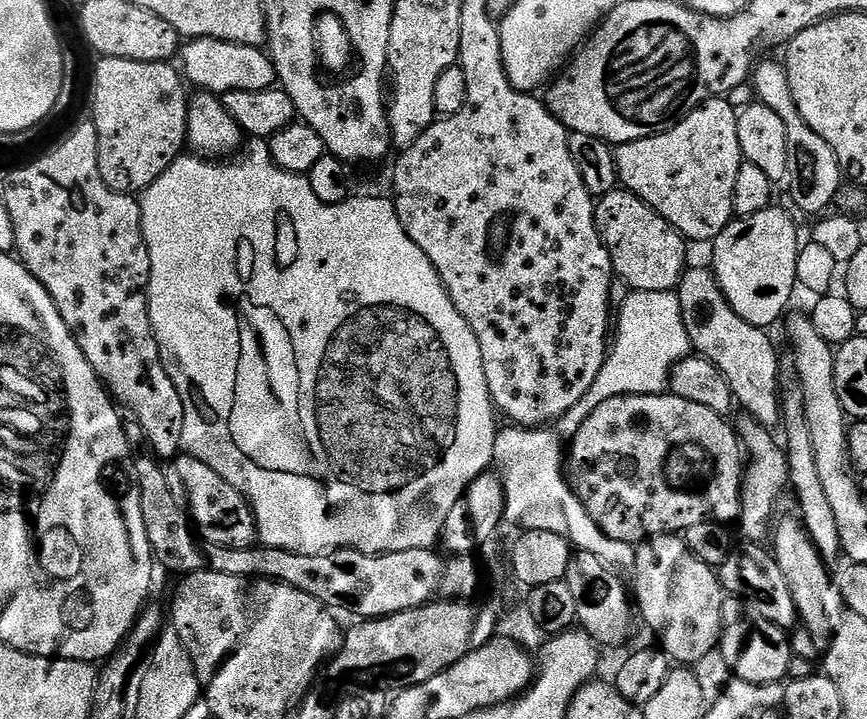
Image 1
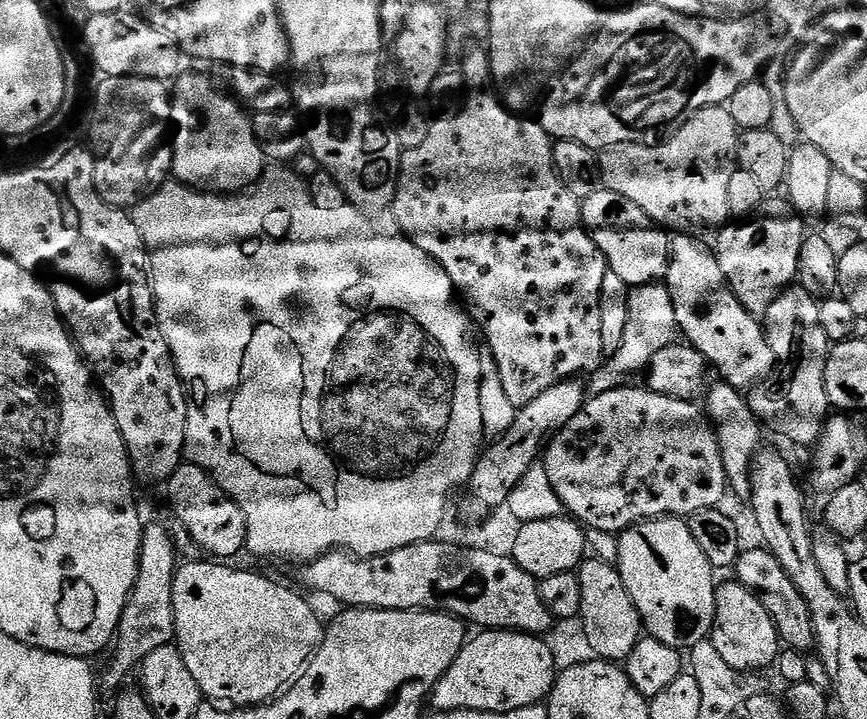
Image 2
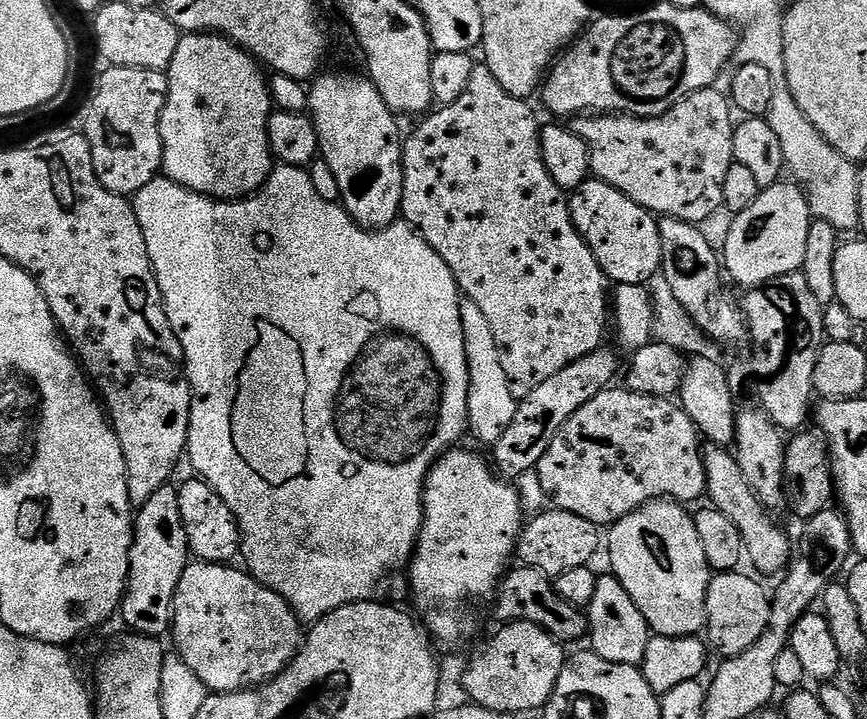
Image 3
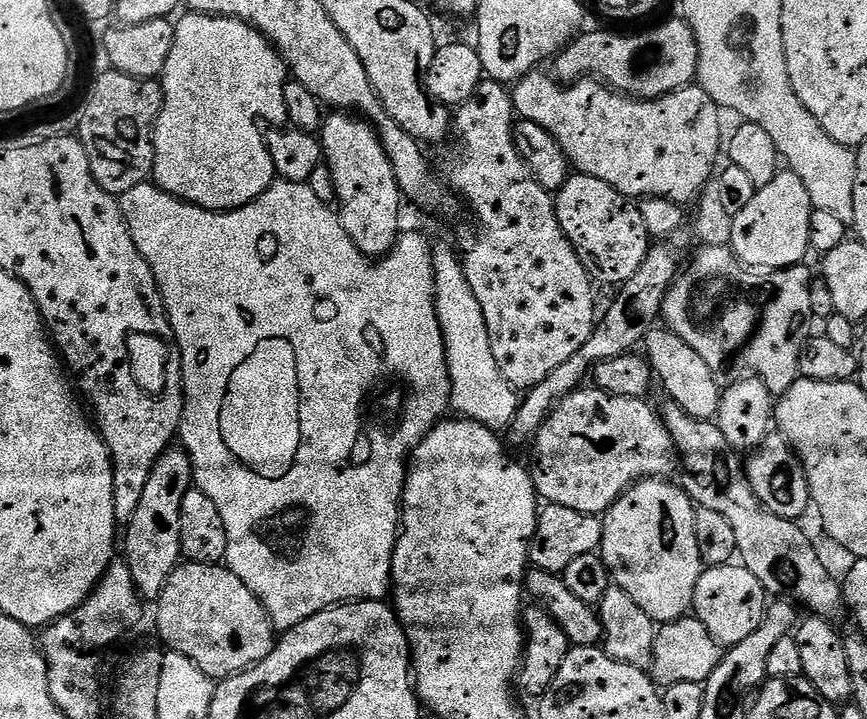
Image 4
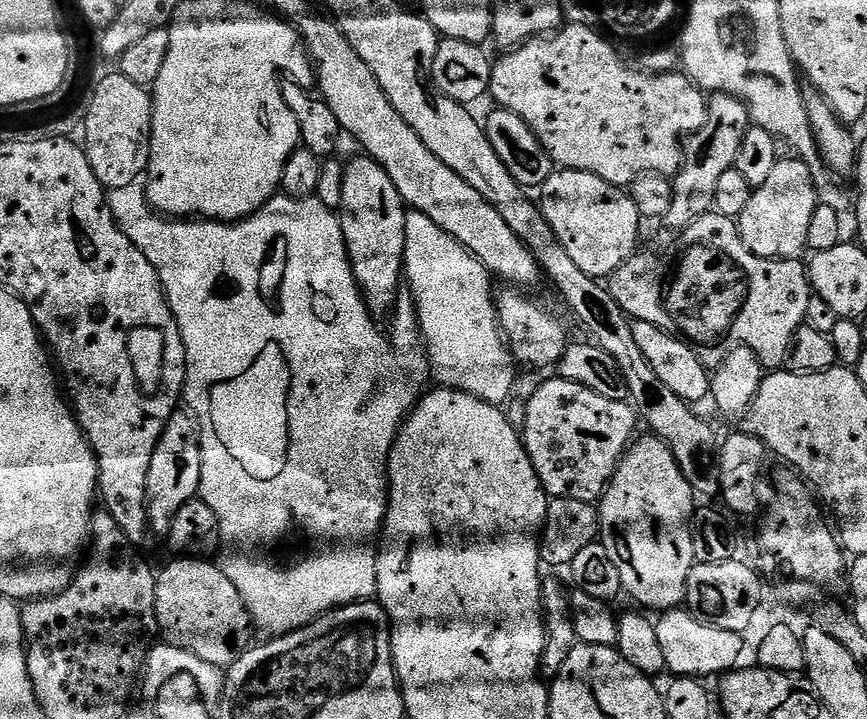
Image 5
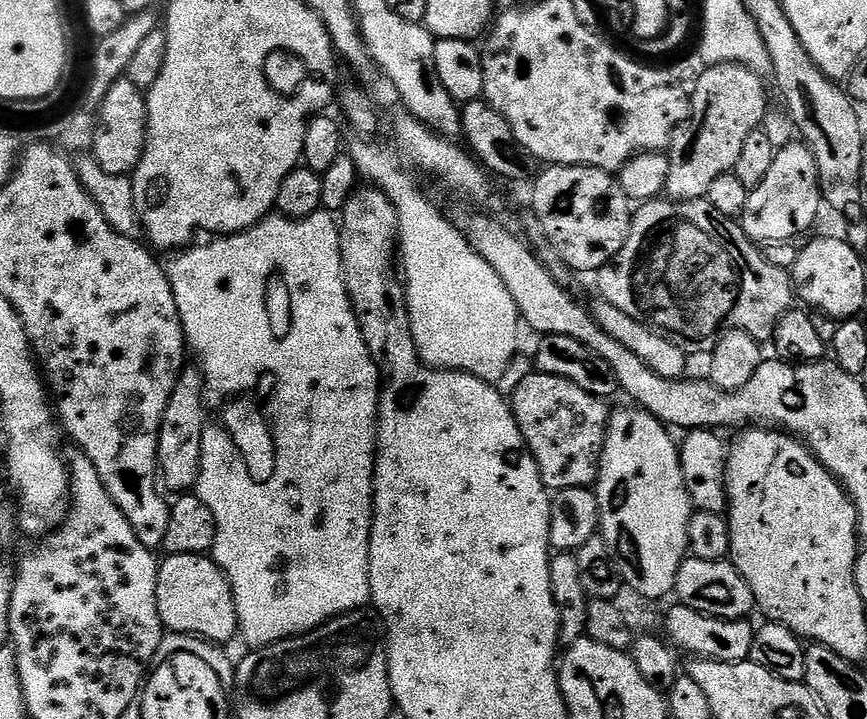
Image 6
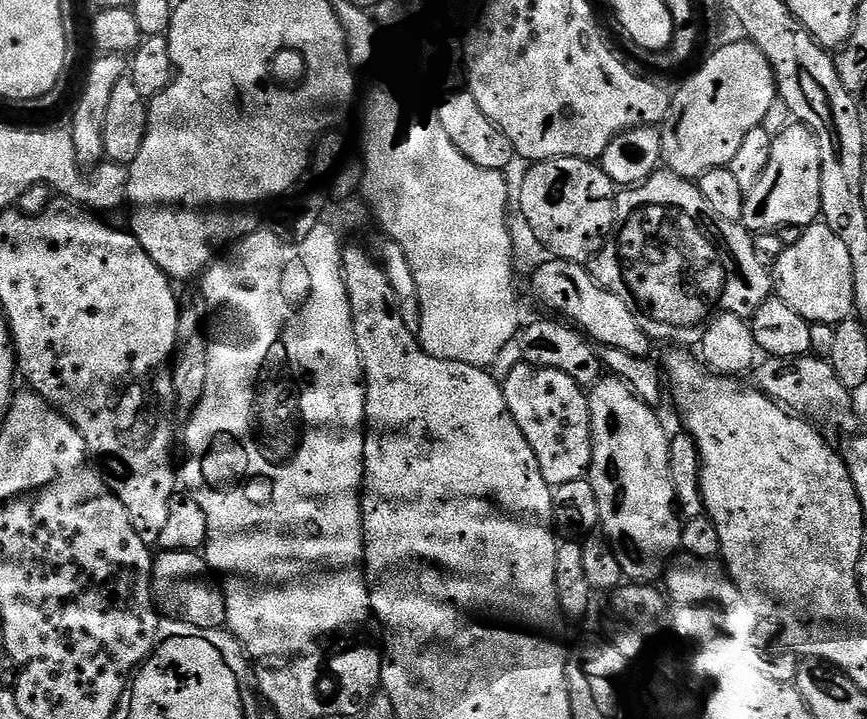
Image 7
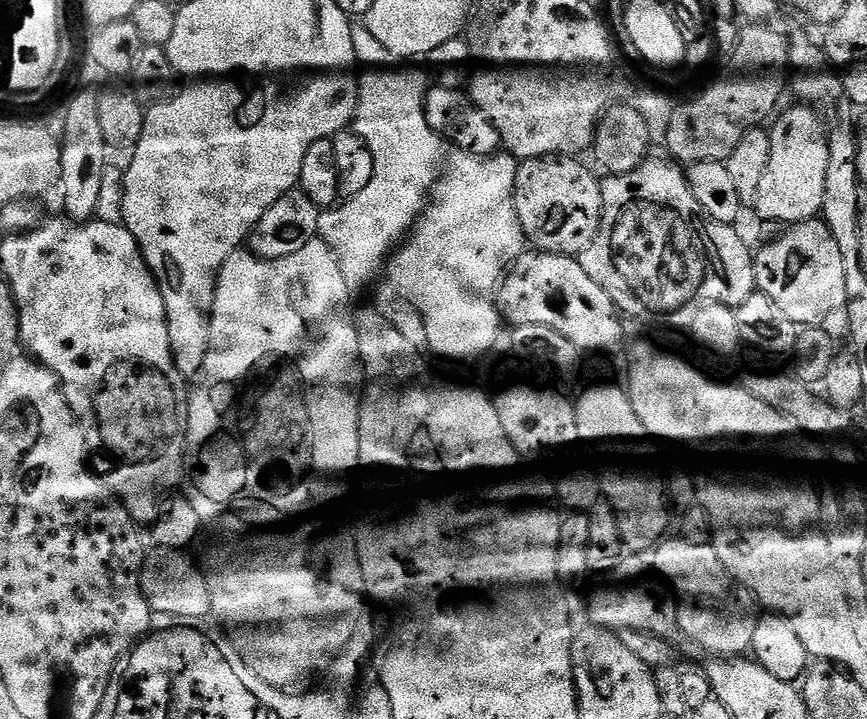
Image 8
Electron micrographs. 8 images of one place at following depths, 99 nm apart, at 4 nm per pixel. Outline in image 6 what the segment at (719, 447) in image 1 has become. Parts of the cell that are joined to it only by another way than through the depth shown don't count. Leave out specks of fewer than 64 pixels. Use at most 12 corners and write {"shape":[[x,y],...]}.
{"shape":[[535,370],[510,392],[550,490],[600,473],[610,408]]}

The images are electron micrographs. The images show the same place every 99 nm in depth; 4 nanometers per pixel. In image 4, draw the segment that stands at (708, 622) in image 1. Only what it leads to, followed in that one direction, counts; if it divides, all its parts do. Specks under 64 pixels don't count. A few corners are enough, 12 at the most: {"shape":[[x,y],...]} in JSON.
{"shape":[[639,480],[603,513],[615,587],[657,625],[702,571],[683,487]]}

